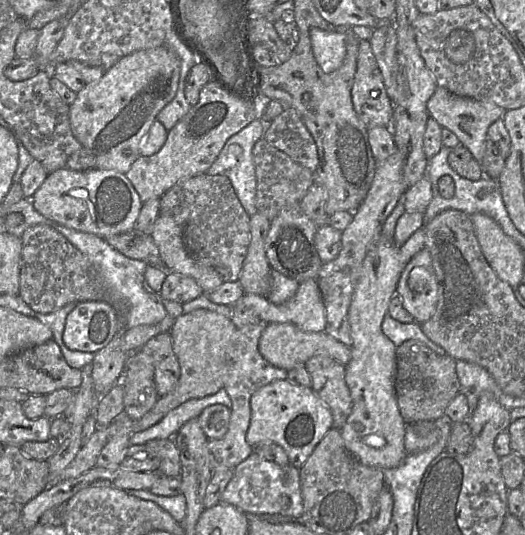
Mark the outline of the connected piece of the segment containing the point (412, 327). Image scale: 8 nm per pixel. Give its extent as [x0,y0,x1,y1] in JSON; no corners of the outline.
[381,314,447,355]

